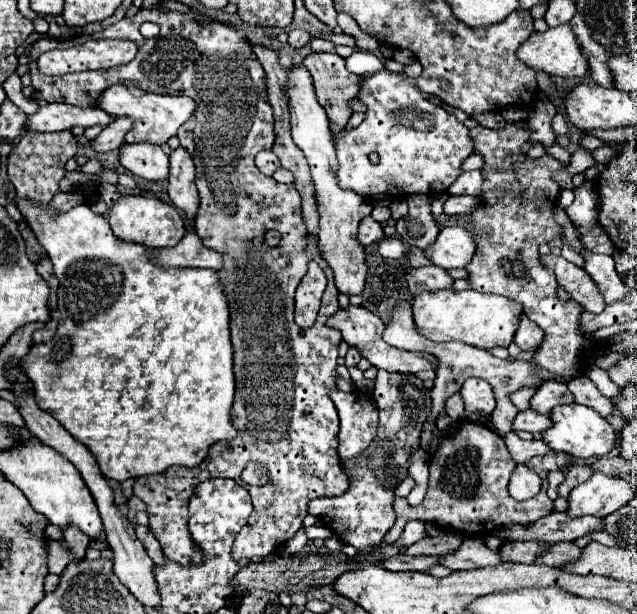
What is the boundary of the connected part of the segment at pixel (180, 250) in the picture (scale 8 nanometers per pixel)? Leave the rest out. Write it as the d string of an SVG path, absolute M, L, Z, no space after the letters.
M187 232L185 238L171 248L149 250L151 260L163 268L211 268L219 270L223 266L221 254L201 246L201 240L195 232Z

